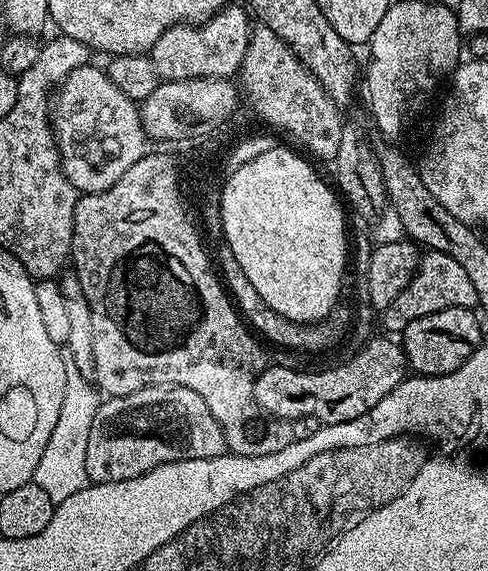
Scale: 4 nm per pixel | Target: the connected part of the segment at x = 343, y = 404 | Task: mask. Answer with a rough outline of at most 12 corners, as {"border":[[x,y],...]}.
{"border":[[374,337],[353,360],[310,372],[265,367],[269,418],[321,425],[366,414],[406,379],[403,347]]}

